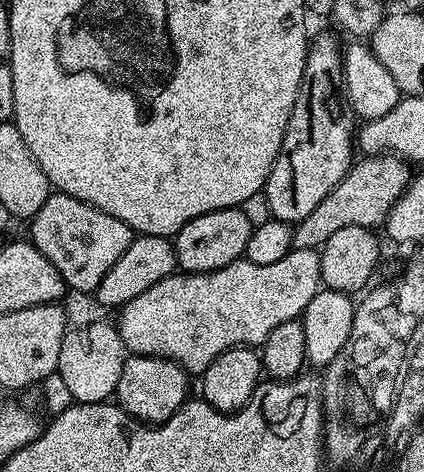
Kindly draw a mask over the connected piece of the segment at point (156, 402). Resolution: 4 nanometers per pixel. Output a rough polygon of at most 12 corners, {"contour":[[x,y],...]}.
{"contour":[[129,354],[114,399],[165,423],[189,398],[173,359]]}

